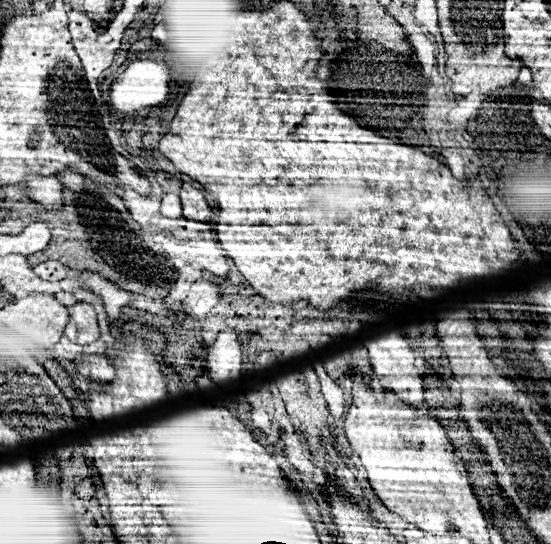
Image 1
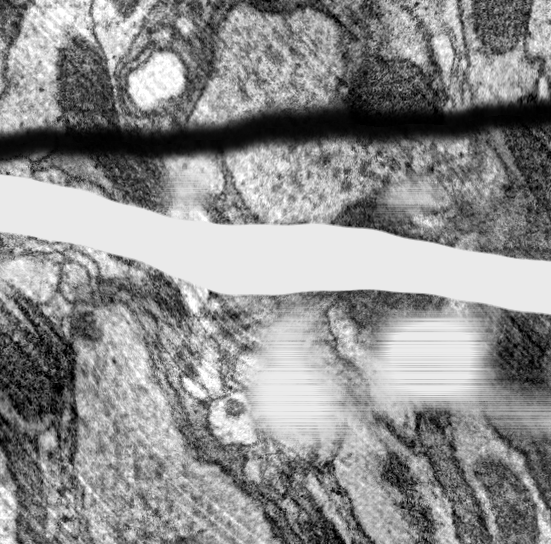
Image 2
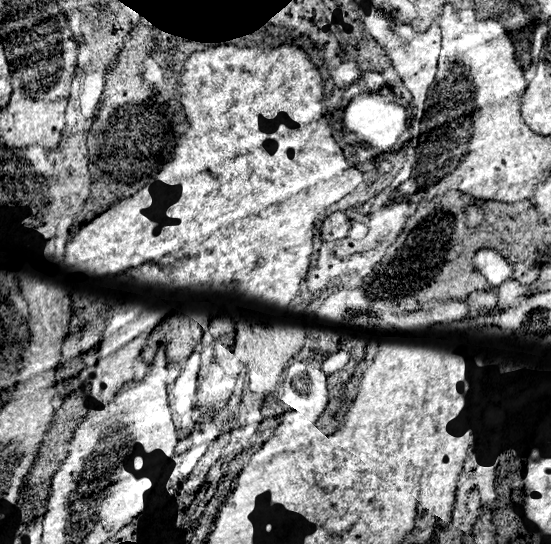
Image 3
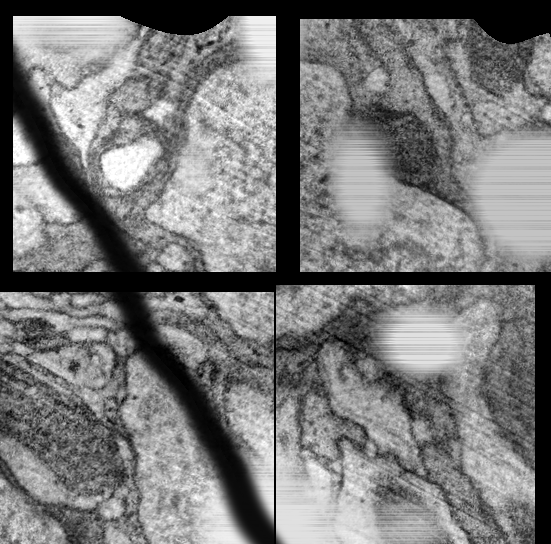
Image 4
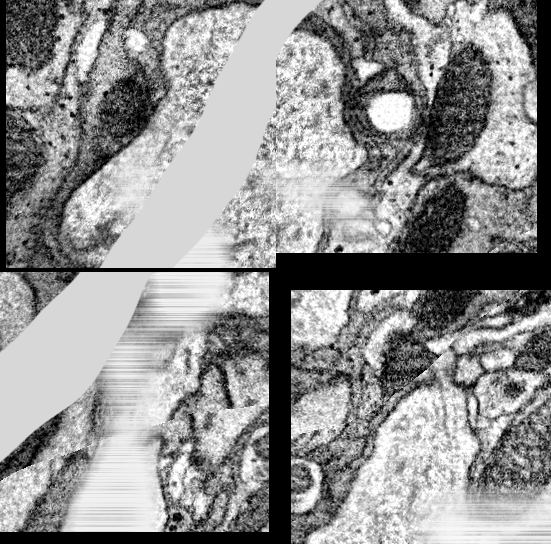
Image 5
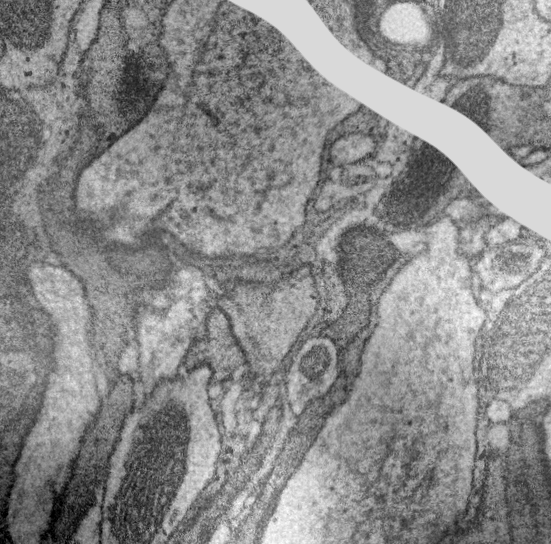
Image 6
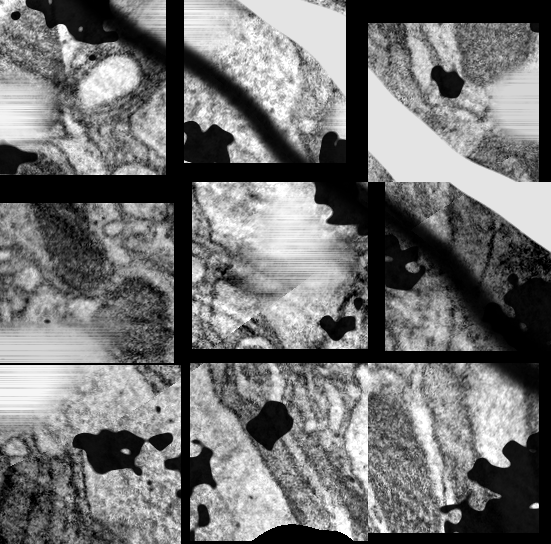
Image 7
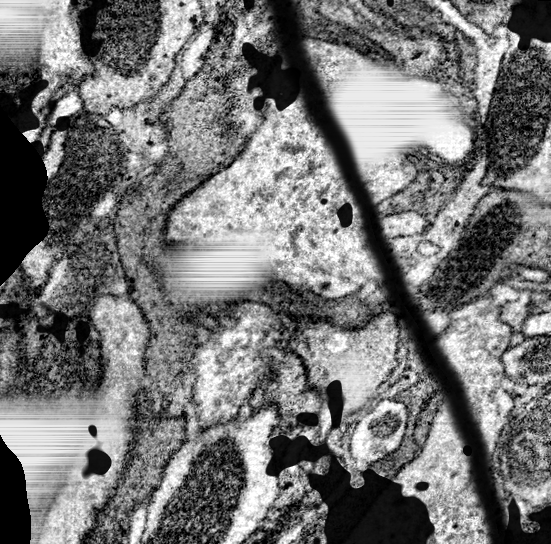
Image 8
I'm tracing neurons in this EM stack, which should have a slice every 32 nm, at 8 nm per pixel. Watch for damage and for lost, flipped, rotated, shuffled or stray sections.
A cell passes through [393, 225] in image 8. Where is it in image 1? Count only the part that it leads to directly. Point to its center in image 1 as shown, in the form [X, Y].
[194, 206]

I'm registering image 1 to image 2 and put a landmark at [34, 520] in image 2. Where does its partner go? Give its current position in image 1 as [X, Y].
[47, 484]

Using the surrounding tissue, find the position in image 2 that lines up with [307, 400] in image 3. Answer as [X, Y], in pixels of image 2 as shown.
[228, 425]

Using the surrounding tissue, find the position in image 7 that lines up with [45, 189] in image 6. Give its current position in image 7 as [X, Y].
[482, 223]

